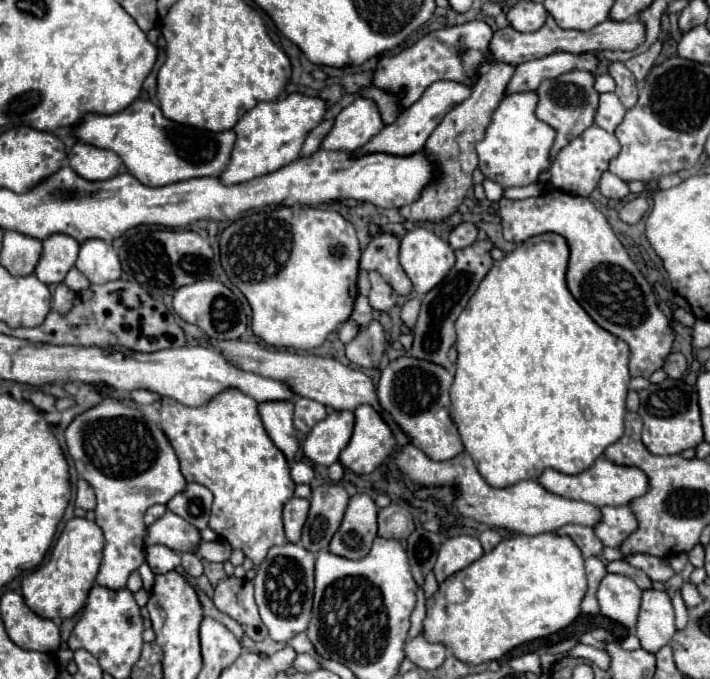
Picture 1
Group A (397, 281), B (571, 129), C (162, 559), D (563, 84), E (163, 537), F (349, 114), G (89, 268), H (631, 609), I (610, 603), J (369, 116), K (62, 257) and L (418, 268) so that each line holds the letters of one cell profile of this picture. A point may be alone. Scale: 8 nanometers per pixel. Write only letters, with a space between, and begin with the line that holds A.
A
B D
C
E
F J
G
H I
K
L

